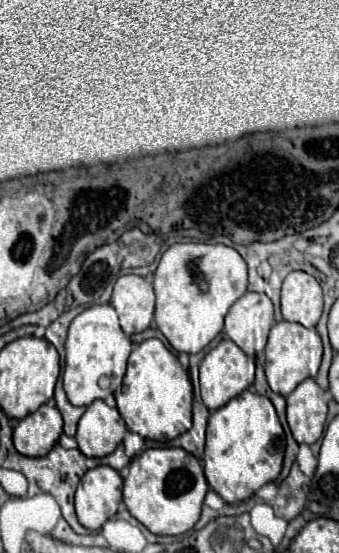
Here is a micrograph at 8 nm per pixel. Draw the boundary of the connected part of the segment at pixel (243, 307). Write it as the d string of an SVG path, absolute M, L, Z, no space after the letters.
M246 293L226 315L224 333L252 359L264 350L268 331L274 325L272 301L264 293Z

